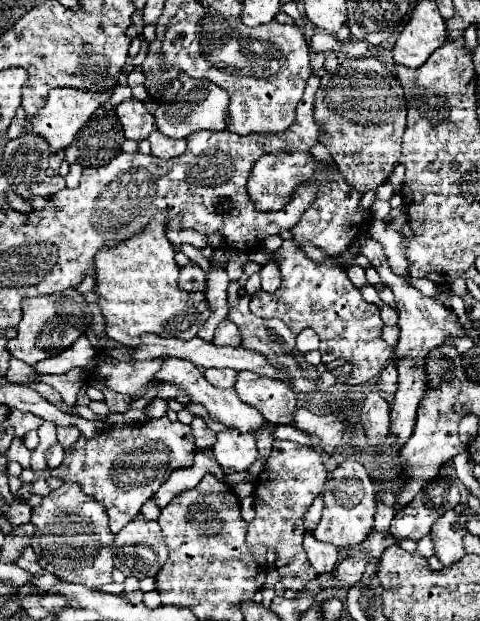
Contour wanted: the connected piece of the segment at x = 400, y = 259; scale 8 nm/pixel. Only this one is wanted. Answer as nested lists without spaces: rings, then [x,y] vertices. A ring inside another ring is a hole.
[[[399,219],[391,221],[375,221],[369,229],[369,235],[377,239],[385,247],[385,255],[389,261],[389,267],[393,267],[395,275],[405,275],[407,271],[407,259],[405,259],[405,247],[403,247],[403,235],[399,233]]]

